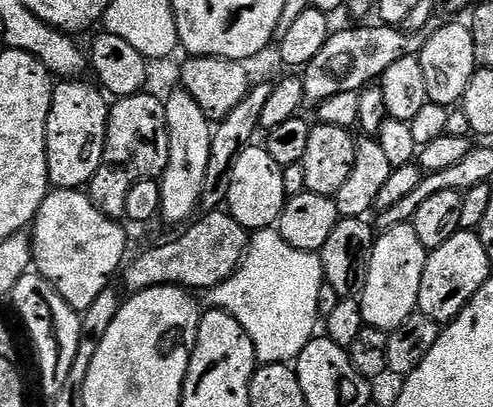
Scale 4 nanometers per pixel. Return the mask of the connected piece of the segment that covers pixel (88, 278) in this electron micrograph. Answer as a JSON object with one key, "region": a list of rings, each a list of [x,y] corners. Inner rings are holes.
{"region":[[[53,189],[45,196],[43,205],[37,211],[37,217],[31,224],[31,238],[33,241],[33,267],[36,274],[48,286],[54,287],[65,298],[67,305],[71,305],[79,313],[99,297],[110,286],[109,278],[120,272],[125,255],[125,231],[116,219],[110,219],[98,209],[88,194],[81,189]]]}

